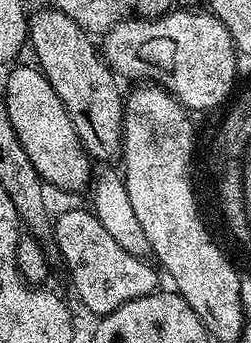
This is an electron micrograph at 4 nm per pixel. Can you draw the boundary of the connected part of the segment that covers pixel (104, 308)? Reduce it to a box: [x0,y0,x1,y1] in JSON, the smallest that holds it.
[54,209,161,316]

